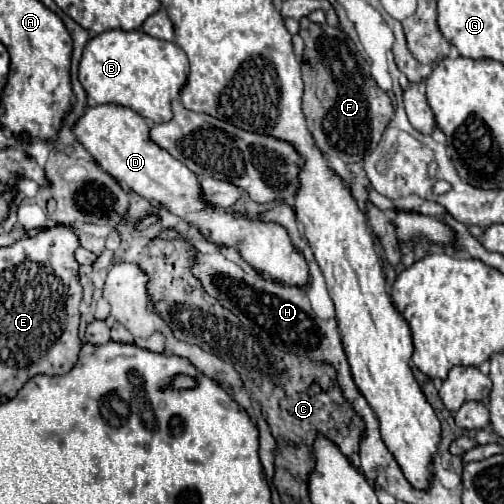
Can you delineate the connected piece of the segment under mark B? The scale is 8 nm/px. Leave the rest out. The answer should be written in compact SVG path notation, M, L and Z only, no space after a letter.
M113 29L87 43L79 65L79 83L97 105L113 103L129 107L157 125L173 119L171 101L179 97L187 73L189 59L175 43L155 39L143 31Z

